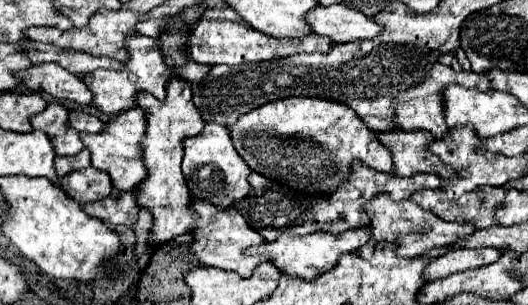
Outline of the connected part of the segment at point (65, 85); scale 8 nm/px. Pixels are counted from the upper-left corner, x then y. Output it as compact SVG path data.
M42 63L26 69L24 83L36 93L44 89L44 93L56 99L70 99L80 105L92 103L92 91L86 87L86 83L56 63Z

